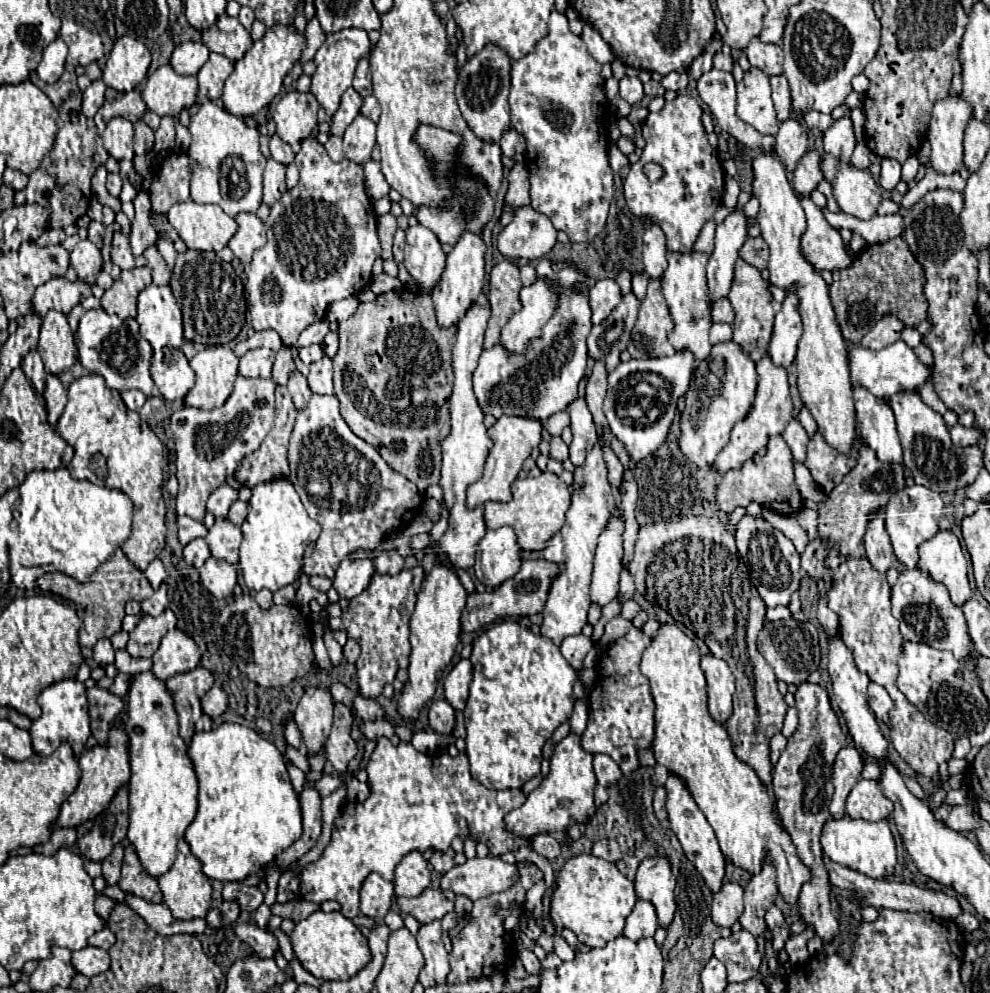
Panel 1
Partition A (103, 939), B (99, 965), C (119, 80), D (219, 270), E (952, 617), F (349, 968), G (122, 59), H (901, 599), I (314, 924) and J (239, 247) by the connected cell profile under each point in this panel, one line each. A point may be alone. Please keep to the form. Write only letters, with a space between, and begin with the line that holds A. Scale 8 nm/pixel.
A
B
C G
D
E H
F I
J

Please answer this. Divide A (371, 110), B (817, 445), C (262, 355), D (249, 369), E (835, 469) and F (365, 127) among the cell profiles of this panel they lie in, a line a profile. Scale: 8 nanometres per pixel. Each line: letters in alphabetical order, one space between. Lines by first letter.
A
B E
C D
F

